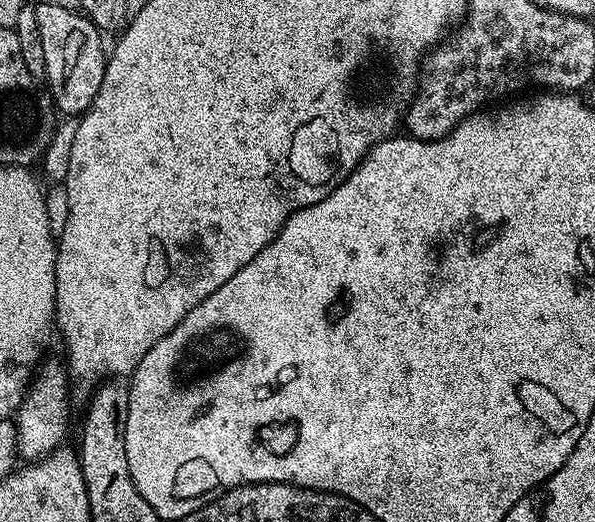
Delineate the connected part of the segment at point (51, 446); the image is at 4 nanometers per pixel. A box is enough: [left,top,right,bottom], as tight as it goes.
[16,359,72,461]

